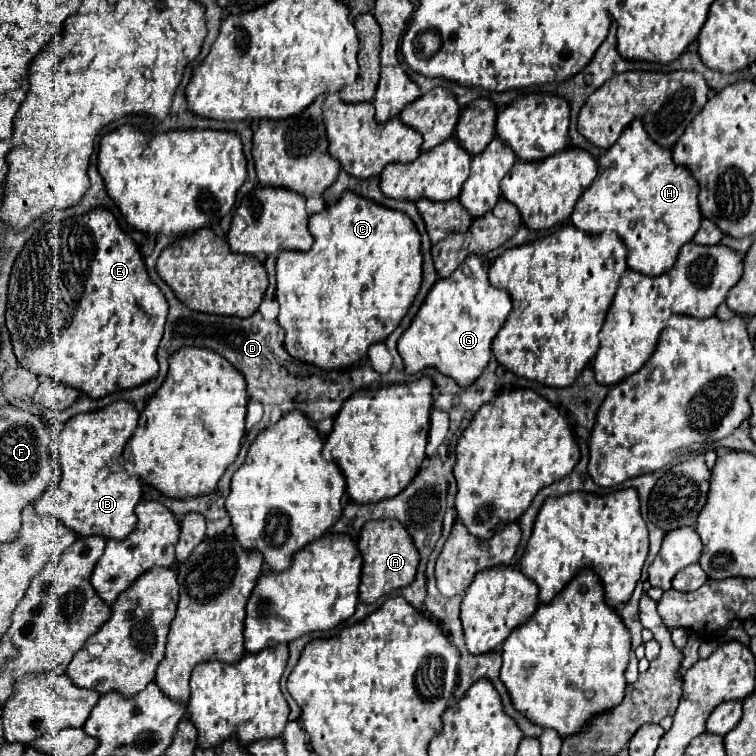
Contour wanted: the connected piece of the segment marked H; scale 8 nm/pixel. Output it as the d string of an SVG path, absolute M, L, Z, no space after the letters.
M634 120L598 160L598 176L580 196L570 216L570 224L586 234L616 232L626 250L628 266L646 276L668 272L680 248L692 240L700 228L698 208L700 186L694 176L672 162L672 152L648 138L640 120Z

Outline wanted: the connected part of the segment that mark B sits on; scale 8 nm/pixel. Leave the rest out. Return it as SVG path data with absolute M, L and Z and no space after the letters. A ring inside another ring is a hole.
M118 400L110 406L98 410L98 412L86 412L70 418L60 434L58 440L58 462L62 470L62 478L58 484L48 486L44 494L34 502L34 510L40 516L54 516L60 524L64 524L68 530L72 530L76 536L104 536L110 540L124 540L134 528L136 528L136 514L134 508L140 502L142 488L140 480L134 476L128 476L124 472L124 460L122 452L126 442L132 438L134 428L138 424L138 412L132 402Z

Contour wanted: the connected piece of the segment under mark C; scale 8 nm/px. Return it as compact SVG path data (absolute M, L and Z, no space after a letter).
M344 192L342 198L332 204L326 206L324 212L318 212L314 216L310 216L310 232L314 236L314 244L308 252L282 252L276 258L276 280L278 280L278 288L276 288L276 300L280 304L280 314L278 314L278 324L284 328L286 332L286 350L292 358L318 366L322 370L340 370L340 368L348 368L350 364L358 364L362 360L366 360L368 356L368 348L376 342L386 340L400 324L400 320L408 314L420 284L422 284L422 254L420 254L420 234L414 226L414 222L404 214L404 212L396 212L390 208L384 208L372 200L366 200L354 192Z

